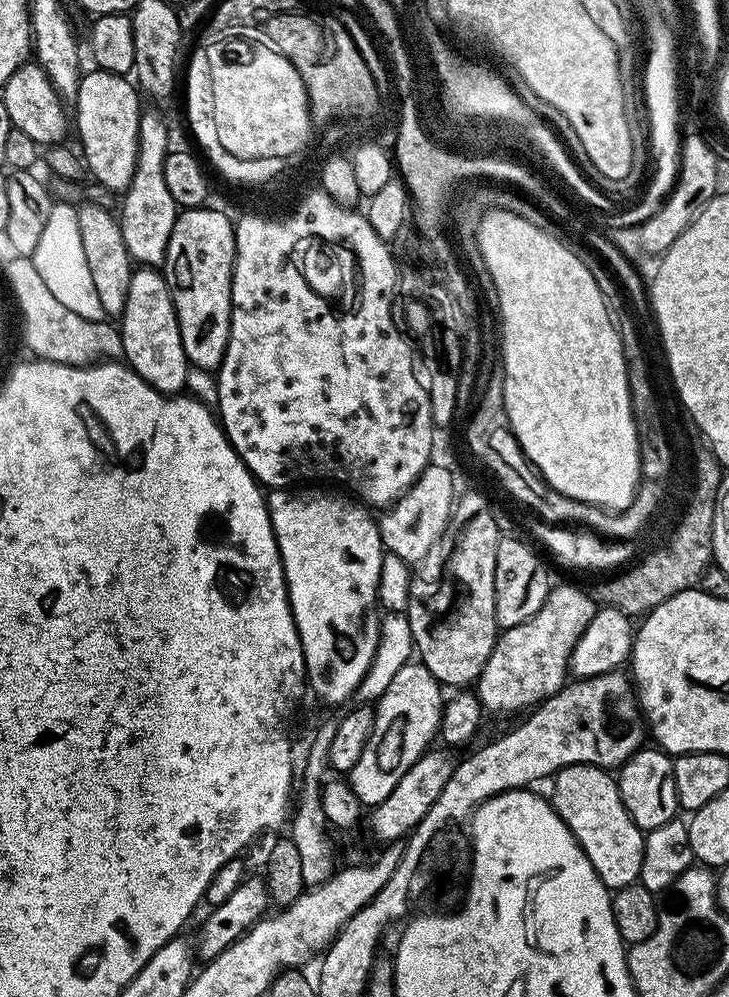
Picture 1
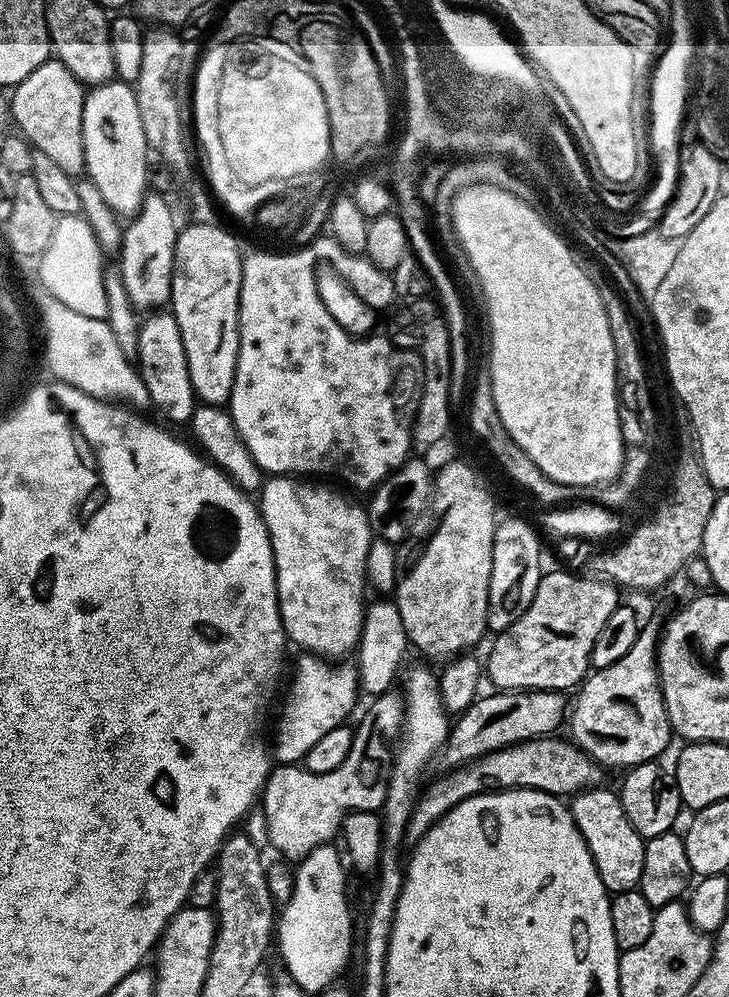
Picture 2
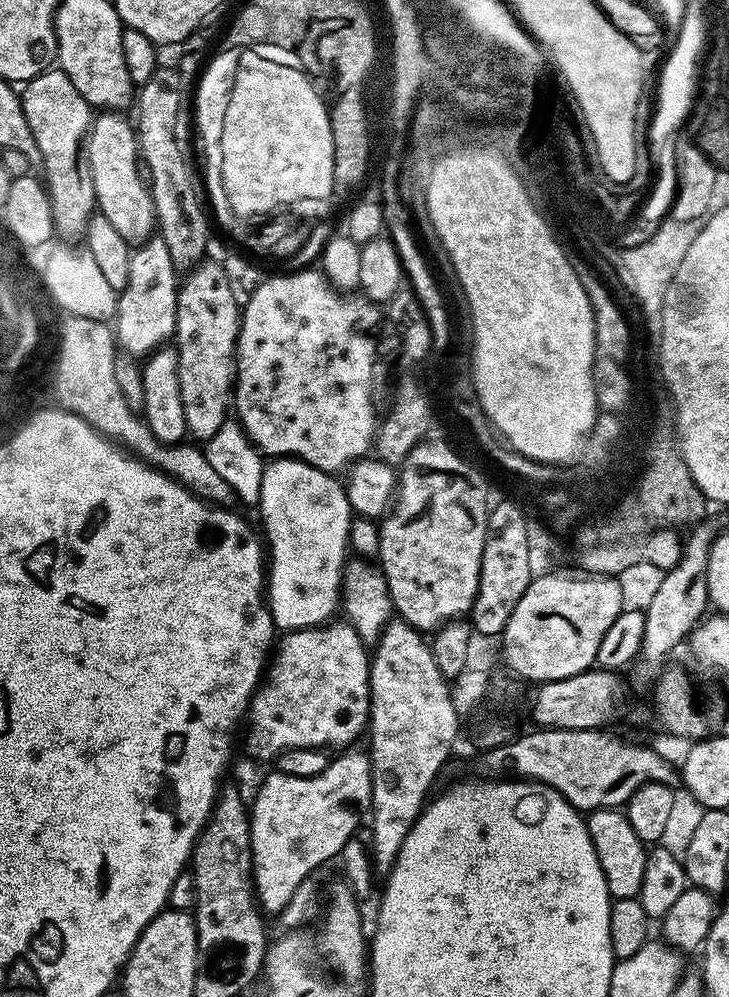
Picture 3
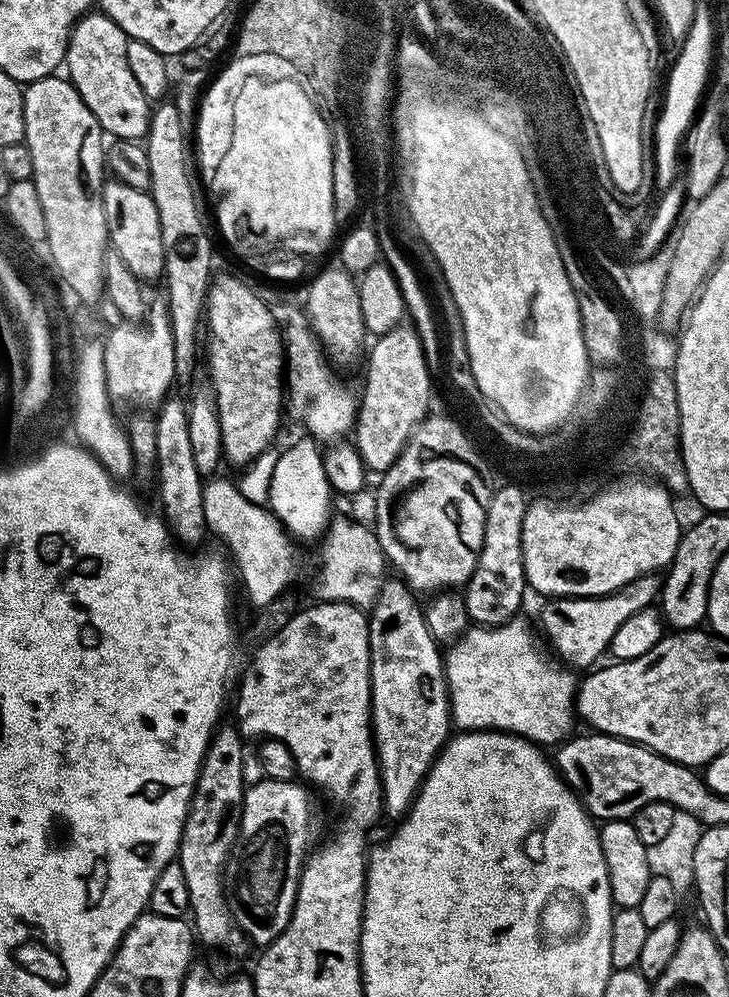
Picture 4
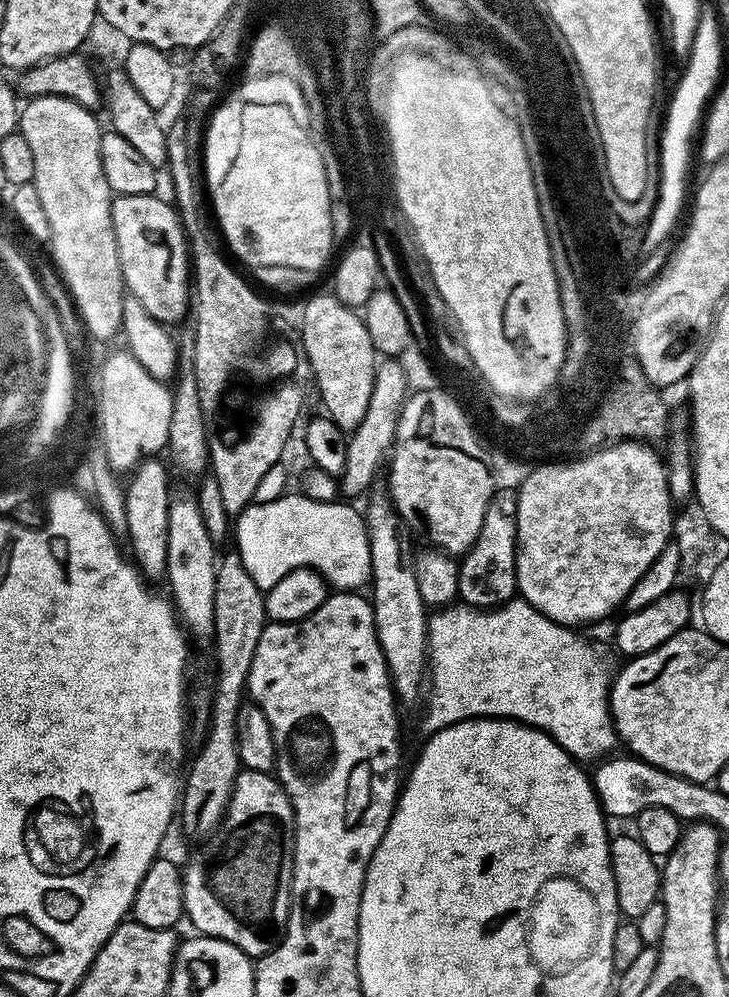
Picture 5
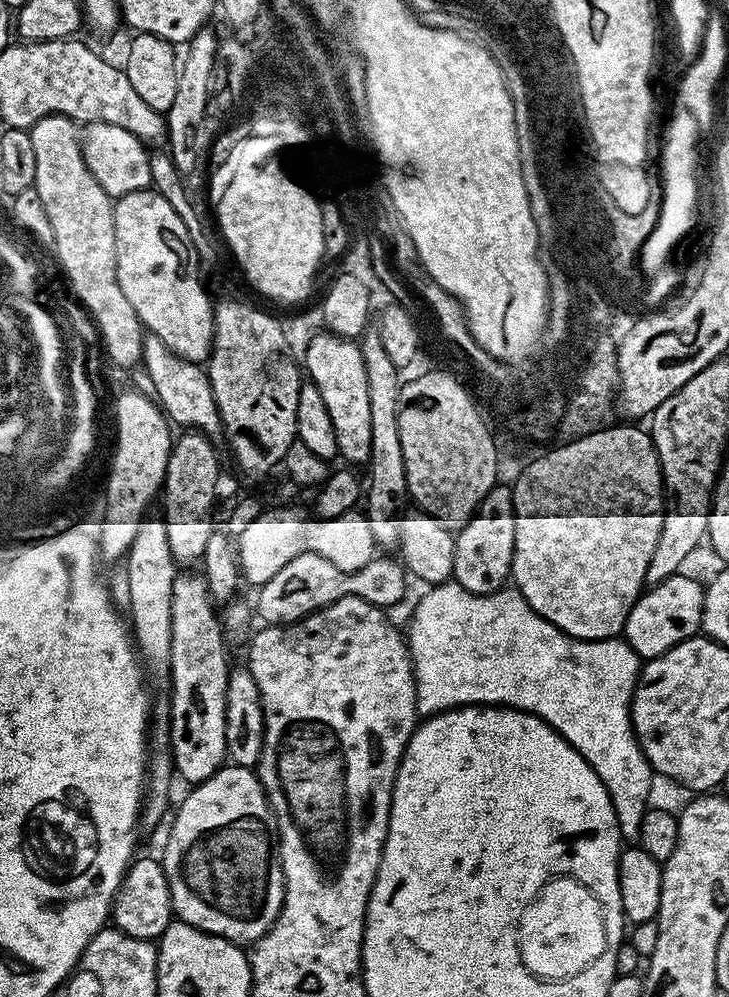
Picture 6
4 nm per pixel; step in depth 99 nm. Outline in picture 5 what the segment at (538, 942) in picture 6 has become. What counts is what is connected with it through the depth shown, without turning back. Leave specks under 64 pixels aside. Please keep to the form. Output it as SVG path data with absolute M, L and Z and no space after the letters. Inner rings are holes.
M565 876L550 878L538 890L528 912L526 943L530 958L544 972L571 972L593 955L598 944L600 911L586 886Z

